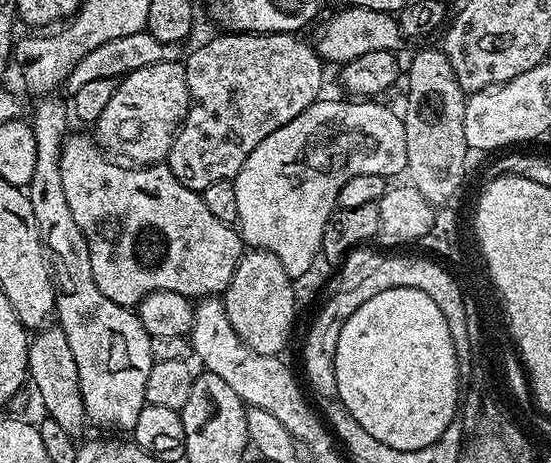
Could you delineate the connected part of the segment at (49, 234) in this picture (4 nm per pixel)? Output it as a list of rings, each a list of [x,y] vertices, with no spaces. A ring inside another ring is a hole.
[[[37,113],[31,117],[37,146],[35,171],[31,174],[31,183],[27,186],[29,202],[31,211],[35,211],[35,223],[39,223],[39,235],[46,250],[51,254],[53,283],[57,286],[55,321],[61,326],[63,335],[67,335],[67,343],[71,346],[71,356],[74,357],[75,368],[79,371],[79,391],[83,391],[83,407],[89,416],[88,424],[98,425],[101,429],[131,431],[135,427],[135,419],[139,419],[139,411],[143,411],[146,405],[147,375],[151,375],[154,363],[151,351],[153,338],[149,336],[132,308],[107,299],[107,295],[103,295],[103,291],[95,287],[95,275],[91,275],[91,251],[87,247],[83,231],[79,231],[79,223],[75,223],[75,215],[71,215],[71,206],[67,204],[67,194],[63,191],[61,146],[64,145],[71,129],[70,114],[65,113]]]

